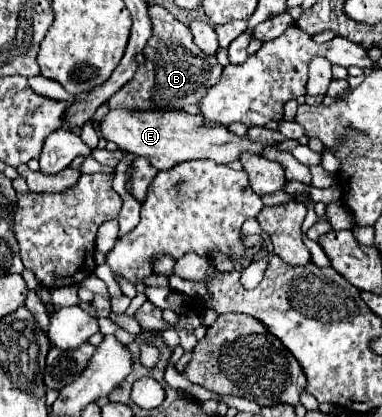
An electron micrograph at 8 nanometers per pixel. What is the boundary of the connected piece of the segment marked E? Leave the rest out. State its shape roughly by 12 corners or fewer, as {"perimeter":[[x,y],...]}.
{"perimeter":[[109,111],[105,141],[157,171],[265,145],[185,111]]}

